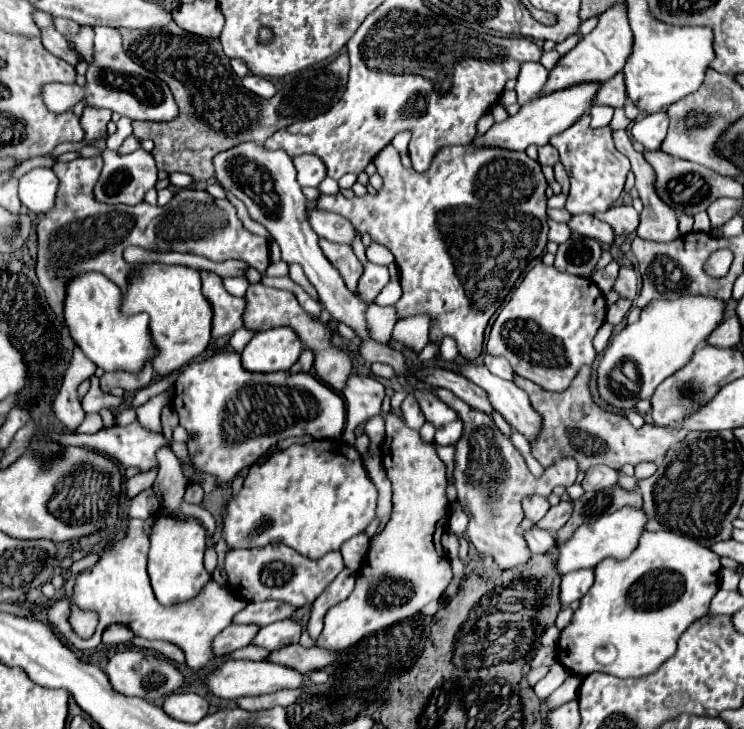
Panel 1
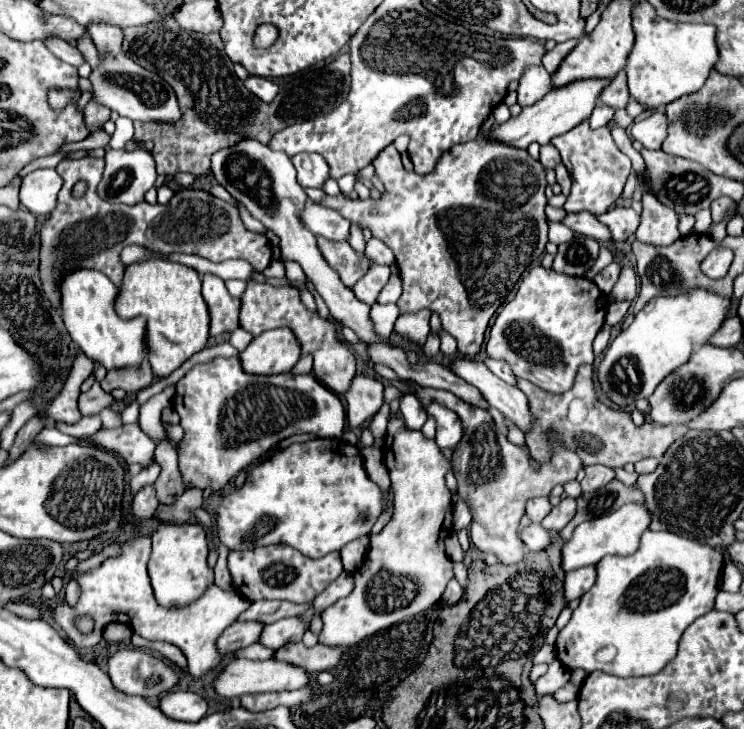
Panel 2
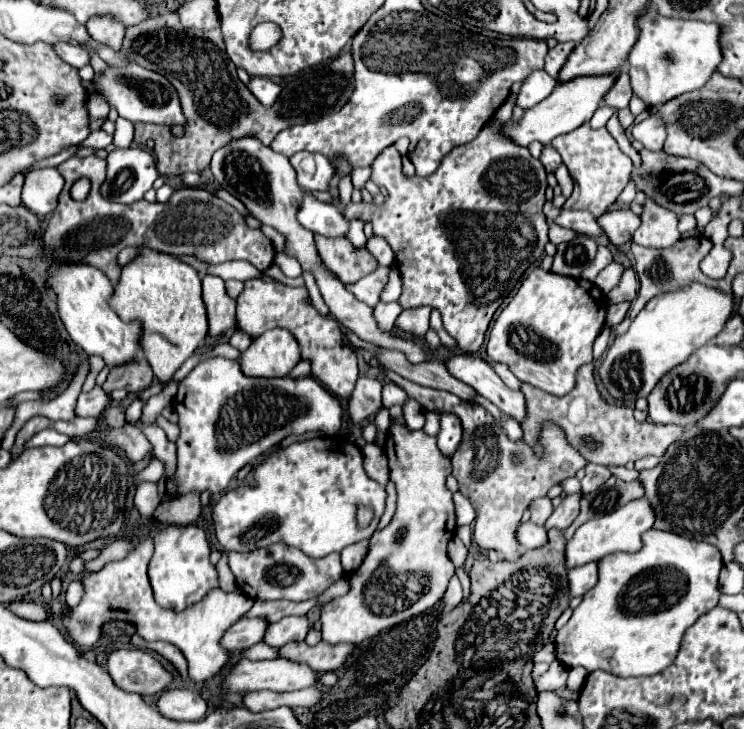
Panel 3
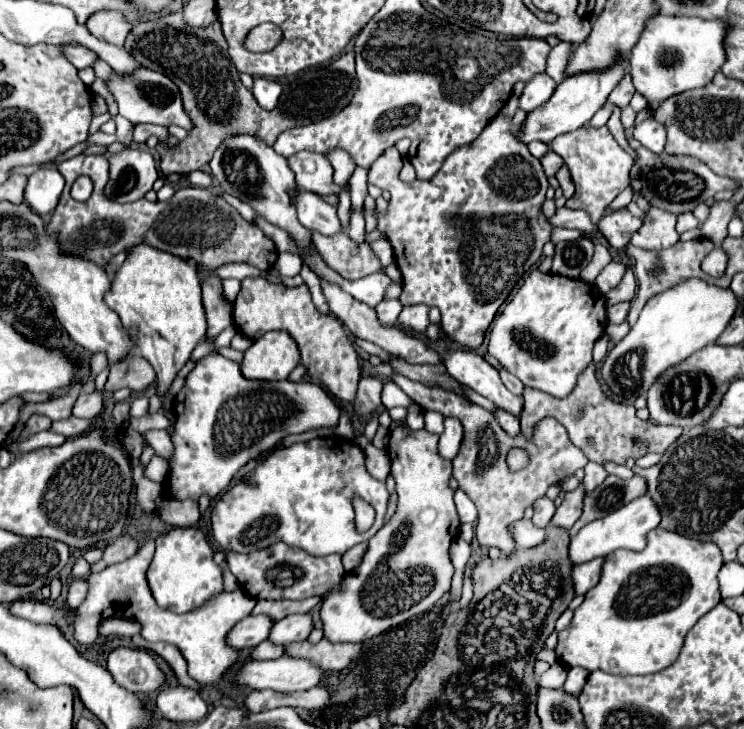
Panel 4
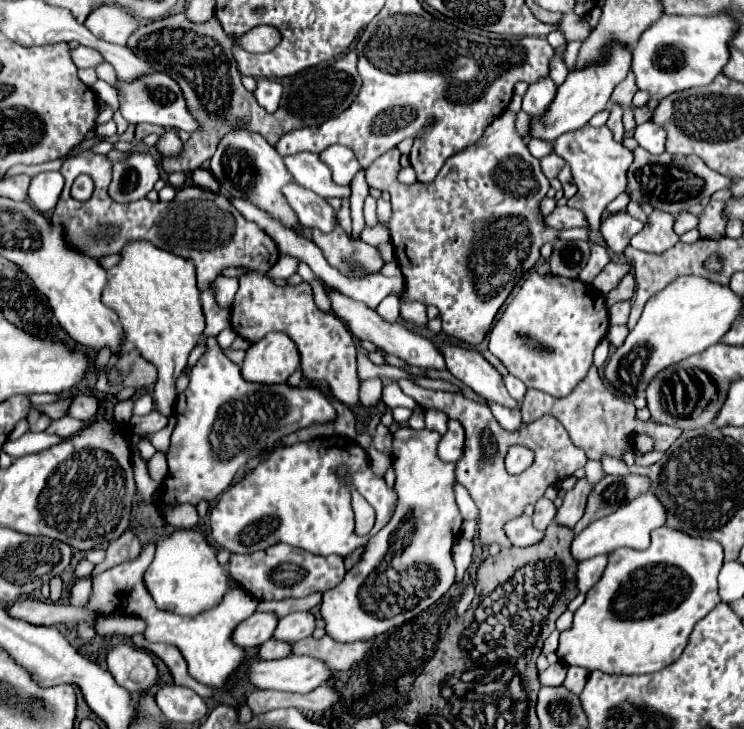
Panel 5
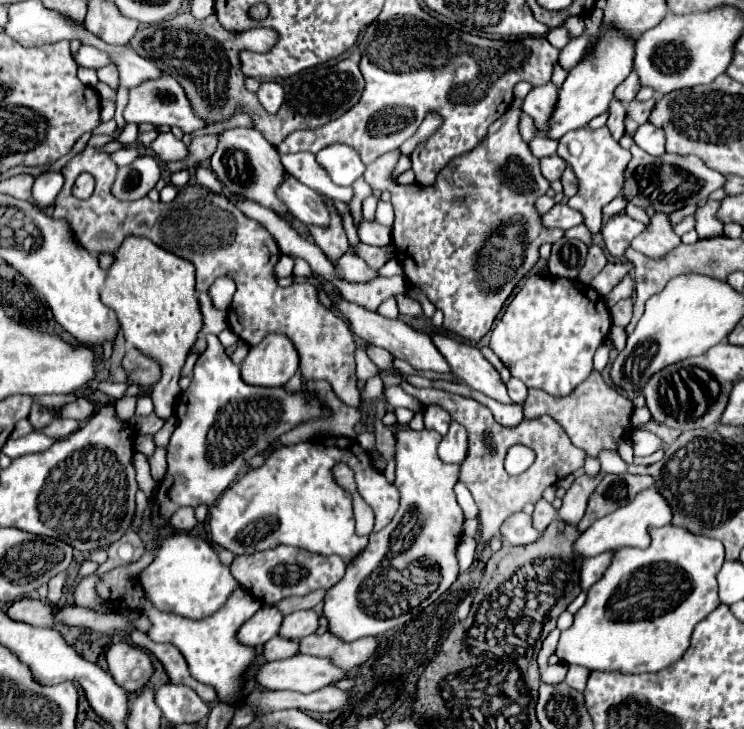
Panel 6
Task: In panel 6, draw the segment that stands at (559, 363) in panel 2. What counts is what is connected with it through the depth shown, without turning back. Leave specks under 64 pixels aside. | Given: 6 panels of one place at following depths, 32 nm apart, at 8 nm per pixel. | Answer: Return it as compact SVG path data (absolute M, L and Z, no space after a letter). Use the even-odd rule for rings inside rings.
M528 276L518 294L512 296L504 316L498 320L490 334L490 348L508 366L514 378L522 380L528 388L540 388L552 396L568 396L592 372L594 352L604 344L610 334L610 312L604 298L580 280L564 278L538 278Z

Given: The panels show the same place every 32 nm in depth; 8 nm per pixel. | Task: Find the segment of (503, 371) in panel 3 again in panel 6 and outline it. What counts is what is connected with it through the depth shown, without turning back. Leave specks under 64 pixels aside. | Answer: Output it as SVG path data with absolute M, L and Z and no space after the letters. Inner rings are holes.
M512 378L506 386L508 386L508 394L510 394L510 398L512 398L514 402L524 402L524 396L526 396L526 386L524 386L520 380Z

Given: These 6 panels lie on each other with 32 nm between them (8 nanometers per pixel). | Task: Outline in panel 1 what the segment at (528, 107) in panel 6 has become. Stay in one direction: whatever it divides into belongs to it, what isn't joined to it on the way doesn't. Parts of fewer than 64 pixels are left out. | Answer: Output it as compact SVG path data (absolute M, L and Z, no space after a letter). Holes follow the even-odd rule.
M522 64L516 92L518 92L518 104L524 106L536 98L540 98L540 88L548 82L548 70L542 64Z

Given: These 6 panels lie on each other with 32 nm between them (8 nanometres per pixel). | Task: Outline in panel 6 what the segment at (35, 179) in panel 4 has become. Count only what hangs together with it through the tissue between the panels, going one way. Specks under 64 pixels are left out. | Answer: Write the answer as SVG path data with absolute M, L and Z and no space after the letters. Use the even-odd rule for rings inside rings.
M44 172L44 174L40 174L36 178L36 182L34 182L34 188L32 188L34 202L40 208L52 206L54 204L54 198L62 190L62 186L64 186L62 172Z

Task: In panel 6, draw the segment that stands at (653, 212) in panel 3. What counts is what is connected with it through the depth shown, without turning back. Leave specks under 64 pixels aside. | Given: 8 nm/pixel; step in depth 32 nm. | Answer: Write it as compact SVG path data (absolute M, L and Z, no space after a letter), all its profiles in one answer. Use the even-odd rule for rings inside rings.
M658 212L652 216L652 222L646 226L646 230L640 236L636 236L636 240L632 242L632 248L642 252L648 258L660 260L680 242L682 242L680 236L670 228L668 214Z

